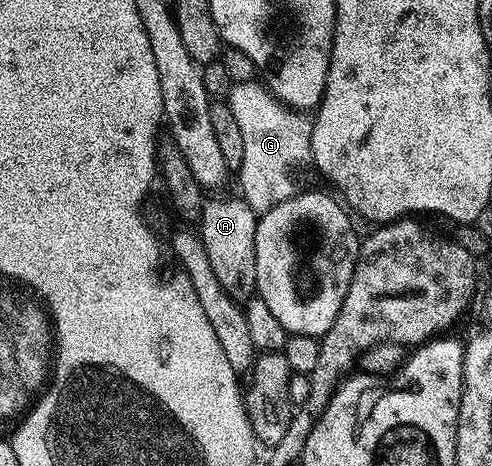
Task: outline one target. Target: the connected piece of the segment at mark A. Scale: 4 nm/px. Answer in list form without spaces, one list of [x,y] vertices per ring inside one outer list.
[[[240,196],[213,197],[201,206],[199,232],[203,247],[207,247],[207,259],[211,263],[219,283],[236,301],[242,303],[254,296],[257,288],[255,271],[255,231],[259,217]]]

